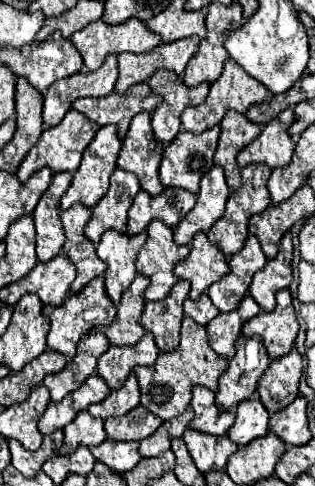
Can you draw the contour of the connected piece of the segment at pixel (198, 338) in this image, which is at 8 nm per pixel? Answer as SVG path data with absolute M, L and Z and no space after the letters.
M183 316L179 348L167 354L159 354L153 366L135 366L133 372L141 388L141 404L155 416L161 416L163 420L171 420L177 414L185 412L185 408L189 406L193 386L203 384L209 390L217 390L217 378L223 374L225 368L227 368L227 360L217 352L213 352L213 348L209 346L205 326L197 324L189 316Z

